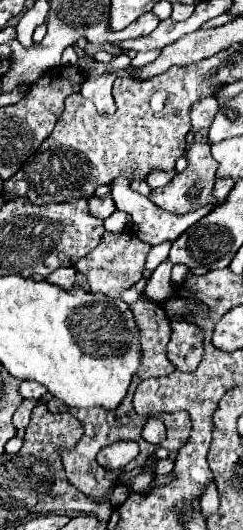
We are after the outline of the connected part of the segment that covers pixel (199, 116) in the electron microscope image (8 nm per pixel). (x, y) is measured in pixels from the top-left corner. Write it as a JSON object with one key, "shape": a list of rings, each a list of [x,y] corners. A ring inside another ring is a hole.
{"shape":[[[215,96],[209,98],[201,98],[199,102],[195,102],[191,106],[191,124],[195,130],[203,130],[211,124],[211,118],[215,116],[215,110],[219,110],[219,104],[215,100]]]}

